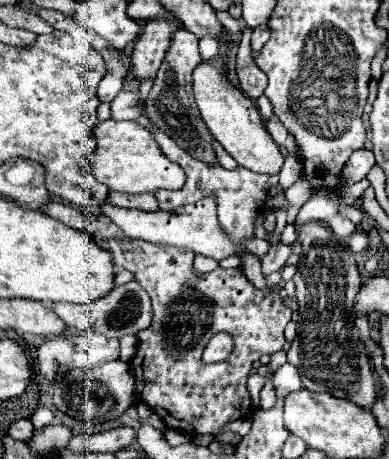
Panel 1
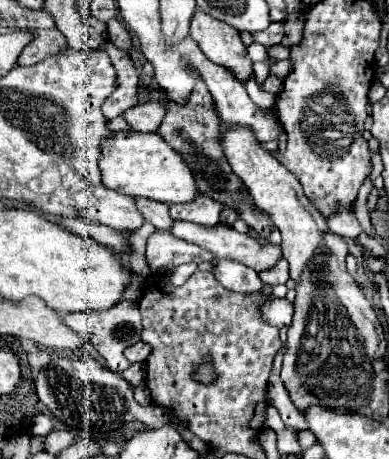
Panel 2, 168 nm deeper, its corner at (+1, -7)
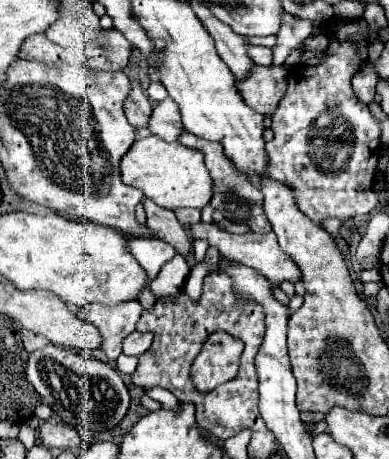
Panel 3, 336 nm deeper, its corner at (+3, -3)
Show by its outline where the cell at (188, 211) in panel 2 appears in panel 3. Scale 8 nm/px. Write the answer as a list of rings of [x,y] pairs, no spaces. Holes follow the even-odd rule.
[[[178,208],[178,210],[176,210],[176,218],[180,220],[180,224],[184,224],[184,226],[192,226],[192,224],[200,222],[200,210]]]

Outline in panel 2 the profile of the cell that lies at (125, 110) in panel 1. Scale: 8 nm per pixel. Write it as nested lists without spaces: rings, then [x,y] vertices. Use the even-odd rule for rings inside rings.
[[[144,102],[144,104],[136,104],[136,106],[128,108],[122,116],[132,130],[156,132],[158,124],[162,122],[164,108],[162,108],[162,104],[156,104],[156,102]]]

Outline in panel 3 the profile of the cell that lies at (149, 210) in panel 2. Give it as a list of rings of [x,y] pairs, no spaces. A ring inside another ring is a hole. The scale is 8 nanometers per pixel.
[[[144,200],[146,216],[148,216],[148,230],[154,232],[158,240],[164,240],[166,244],[174,246],[176,254],[182,254],[184,258],[190,256],[192,252],[192,240],[188,230],[176,220],[174,212],[168,208],[160,208],[158,204],[152,204],[152,200]]]

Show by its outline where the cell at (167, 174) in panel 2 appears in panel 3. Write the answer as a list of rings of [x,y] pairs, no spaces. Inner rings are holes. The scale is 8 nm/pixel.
[[[158,136],[136,140],[136,144],[124,154],[120,170],[124,184],[140,188],[146,198],[168,210],[204,208],[212,198],[212,176],[204,166],[202,152],[186,148],[180,142],[166,142]]]

